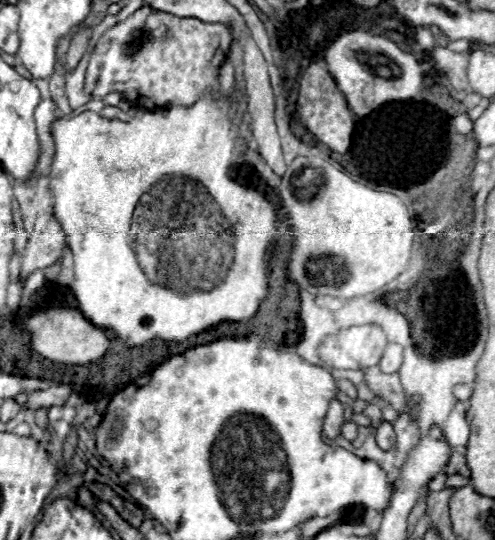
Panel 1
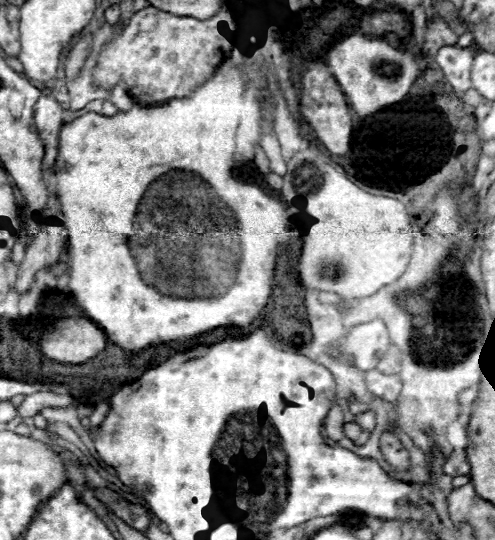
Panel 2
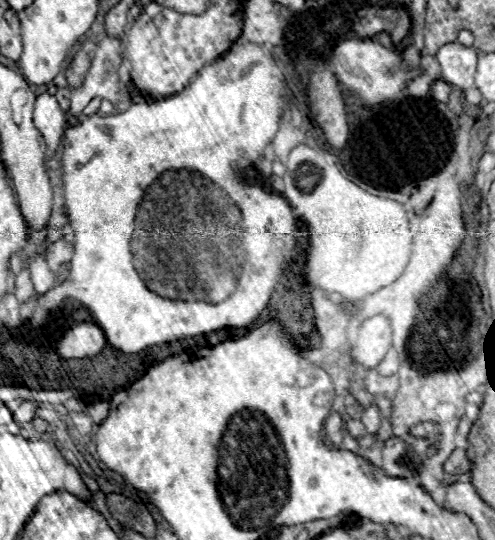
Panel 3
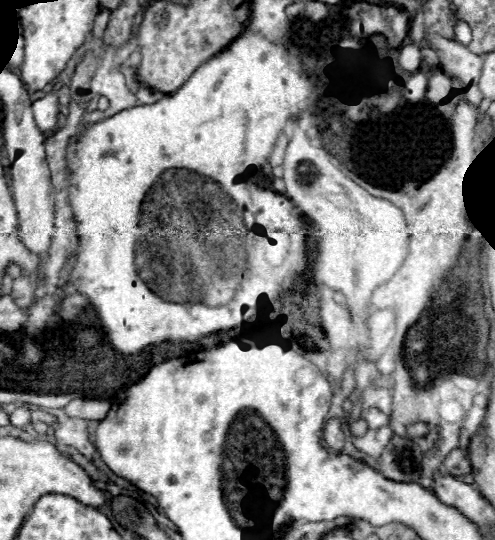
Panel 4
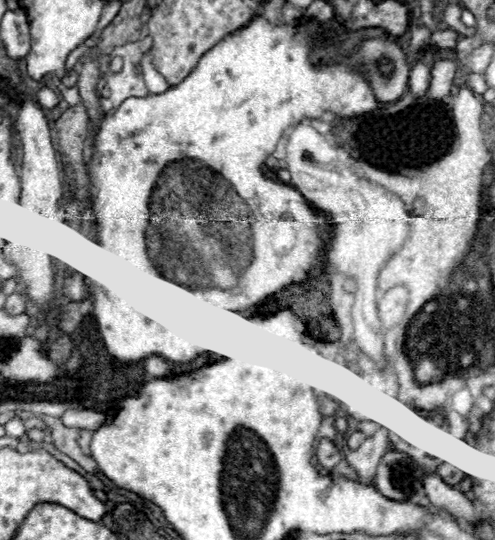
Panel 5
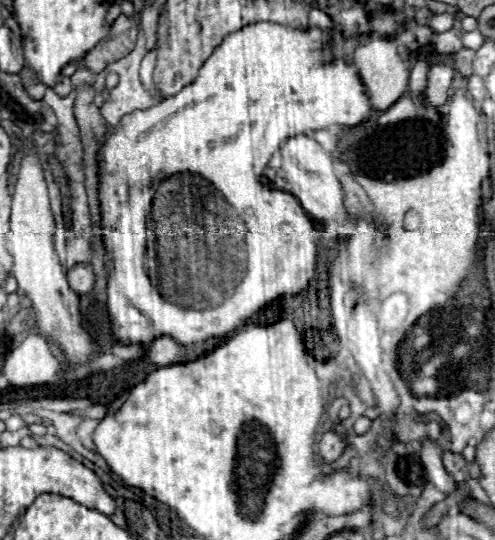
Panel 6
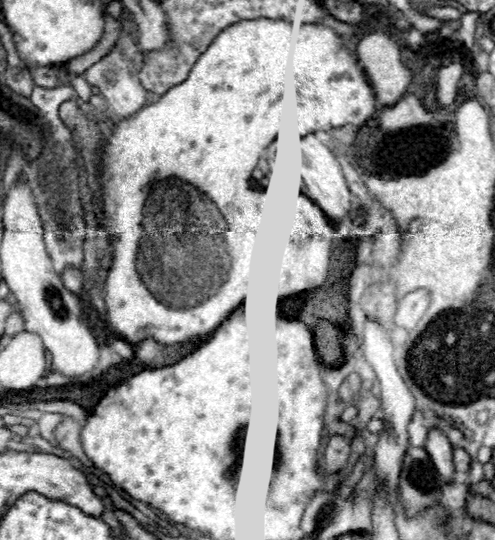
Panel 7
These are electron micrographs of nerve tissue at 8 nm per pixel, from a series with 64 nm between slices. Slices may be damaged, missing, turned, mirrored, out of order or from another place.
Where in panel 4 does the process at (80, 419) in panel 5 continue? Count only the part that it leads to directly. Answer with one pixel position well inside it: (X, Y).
(94, 410)

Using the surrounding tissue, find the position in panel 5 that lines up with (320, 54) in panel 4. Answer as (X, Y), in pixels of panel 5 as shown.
(322, 48)

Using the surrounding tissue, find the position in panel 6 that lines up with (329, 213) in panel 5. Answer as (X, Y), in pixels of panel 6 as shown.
(324, 224)

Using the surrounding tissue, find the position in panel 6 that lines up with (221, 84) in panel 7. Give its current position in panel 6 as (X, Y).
(231, 85)

